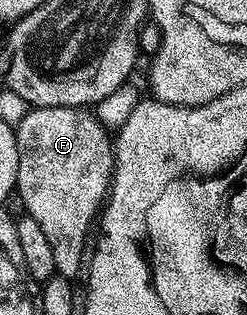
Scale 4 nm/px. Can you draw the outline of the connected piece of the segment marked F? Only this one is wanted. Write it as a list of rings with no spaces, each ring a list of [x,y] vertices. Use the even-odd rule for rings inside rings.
[[[36,107],[16,124],[18,148],[20,149],[20,169],[18,170],[17,198],[22,198],[22,211],[40,225],[44,238],[51,246],[55,258],[54,270],[68,280],[79,273],[86,259],[86,238],[90,235],[90,225],[95,224],[104,200],[112,186],[114,174],[114,144],[112,135],[102,128],[102,123],[89,110],[81,107]]]

